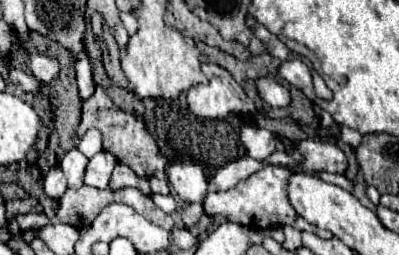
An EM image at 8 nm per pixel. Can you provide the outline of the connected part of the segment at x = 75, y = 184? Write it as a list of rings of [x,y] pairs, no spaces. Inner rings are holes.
[[[75,148],[75,150],[69,150],[63,160],[59,162],[65,178],[67,178],[67,184],[71,188],[79,188],[83,184],[83,174],[85,174],[85,166],[87,166],[87,158]]]

